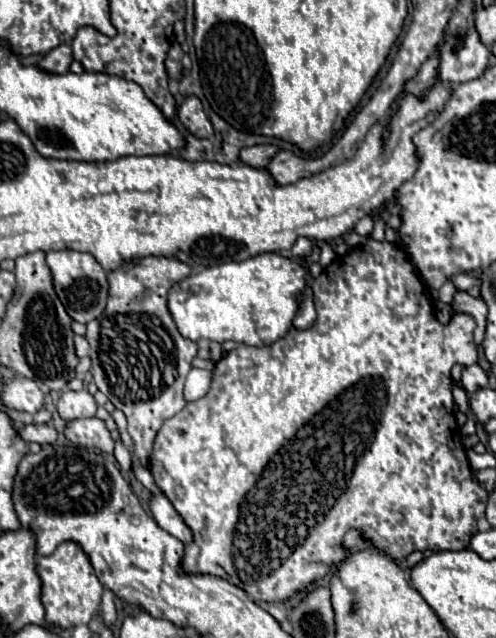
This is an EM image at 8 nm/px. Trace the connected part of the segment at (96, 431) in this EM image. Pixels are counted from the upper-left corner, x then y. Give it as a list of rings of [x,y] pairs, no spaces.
[[[97,417],[67,421],[65,437],[75,445],[93,447],[105,453],[113,453],[113,445],[115,445],[109,431],[105,429],[105,423]]]

